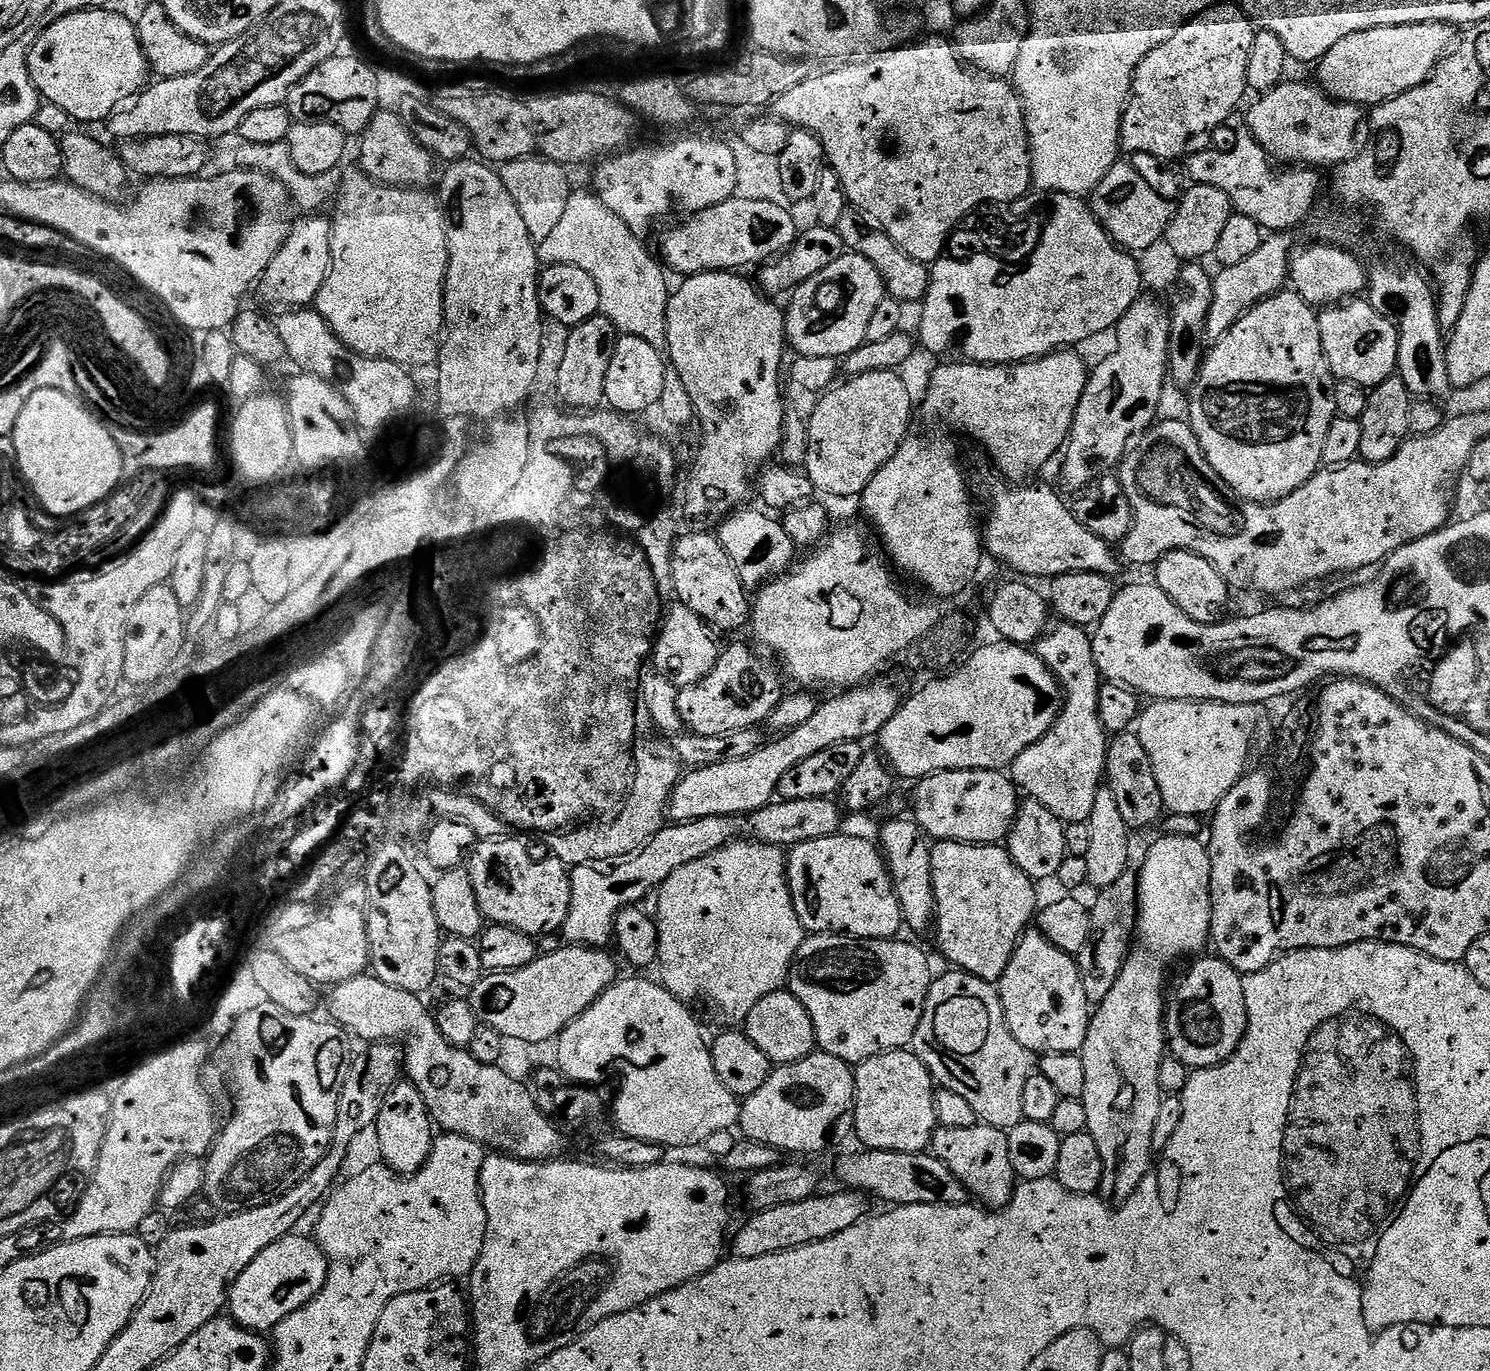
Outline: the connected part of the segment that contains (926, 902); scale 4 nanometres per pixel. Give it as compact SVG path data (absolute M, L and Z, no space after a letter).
M915 819L888 820L880 828L878 847L884 853L888 873L896 886L900 913L904 915L903 927L912 932L924 932L933 927L936 919L936 899L932 881L932 849L929 837L920 829Z

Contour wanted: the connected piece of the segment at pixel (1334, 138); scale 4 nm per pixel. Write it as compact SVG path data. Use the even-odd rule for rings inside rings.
M1280 83L1263 93L1248 112L1247 131L1273 161L1284 166L1339 166L1357 151L1356 135L1362 132L1361 105L1334 100L1323 88L1312 84Z

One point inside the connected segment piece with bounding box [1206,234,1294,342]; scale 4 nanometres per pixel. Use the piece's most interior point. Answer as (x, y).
(1236, 289)

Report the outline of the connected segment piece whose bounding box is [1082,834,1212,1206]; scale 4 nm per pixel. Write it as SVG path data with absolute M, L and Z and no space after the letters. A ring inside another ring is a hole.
M1165 834L1160 838L1149 846L1148 853L1144 856L1144 865L1138 868L1134 947L1128 953L1110 994L1095 1005L1091 1013L1082 1053L1086 1066L1086 1090L1082 1099L1088 1119L1087 1132L1094 1138L1094 1142L1098 1142L1098 1154L1102 1154L1102 1182L1098 1195L1112 1206L1125 1204L1130 1194L1138 1190L1142 1178L1146 1178L1149 1168L1154 1164L1154 1118L1158 1118L1158 1106L1162 1099L1158 1066L1166 1055L1164 1014L1166 989L1169 987L1168 971L1176 956L1192 958L1203 953L1212 934L1212 863L1205 841L1194 836Z

